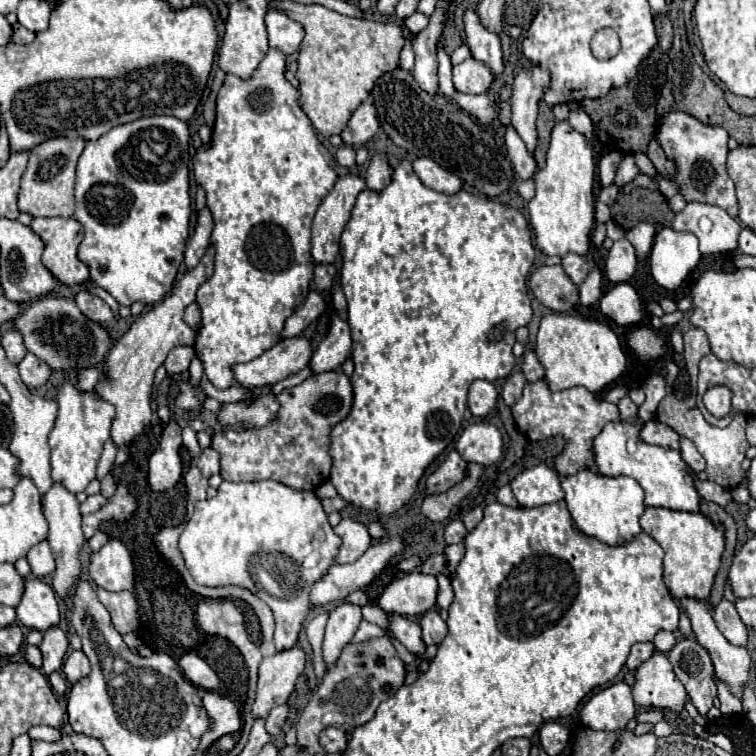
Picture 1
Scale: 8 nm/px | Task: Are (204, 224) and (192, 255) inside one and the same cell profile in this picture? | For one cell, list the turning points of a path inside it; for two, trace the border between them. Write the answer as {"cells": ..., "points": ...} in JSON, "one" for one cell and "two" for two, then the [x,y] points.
{"cells":"one","points":[[190,252]]}

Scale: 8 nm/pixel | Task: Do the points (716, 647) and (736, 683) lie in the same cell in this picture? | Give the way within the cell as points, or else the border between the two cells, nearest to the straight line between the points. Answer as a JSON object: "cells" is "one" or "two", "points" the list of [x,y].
{"cells":"one","points":[[729,662]]}

